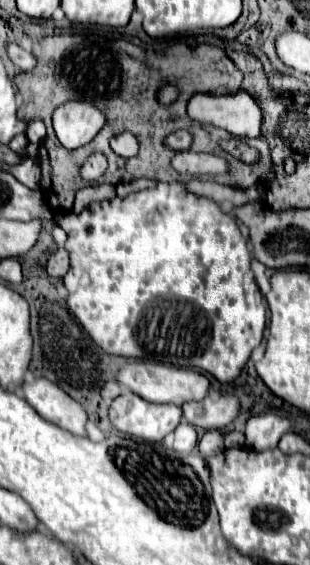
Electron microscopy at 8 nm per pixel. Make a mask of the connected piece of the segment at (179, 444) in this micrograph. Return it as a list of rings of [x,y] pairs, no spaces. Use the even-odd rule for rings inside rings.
[[[181,422],[175,428],[175,440],[173,440],[173,448],[177,452],[191,452],[197,446],[197,430],[191,424]]]

